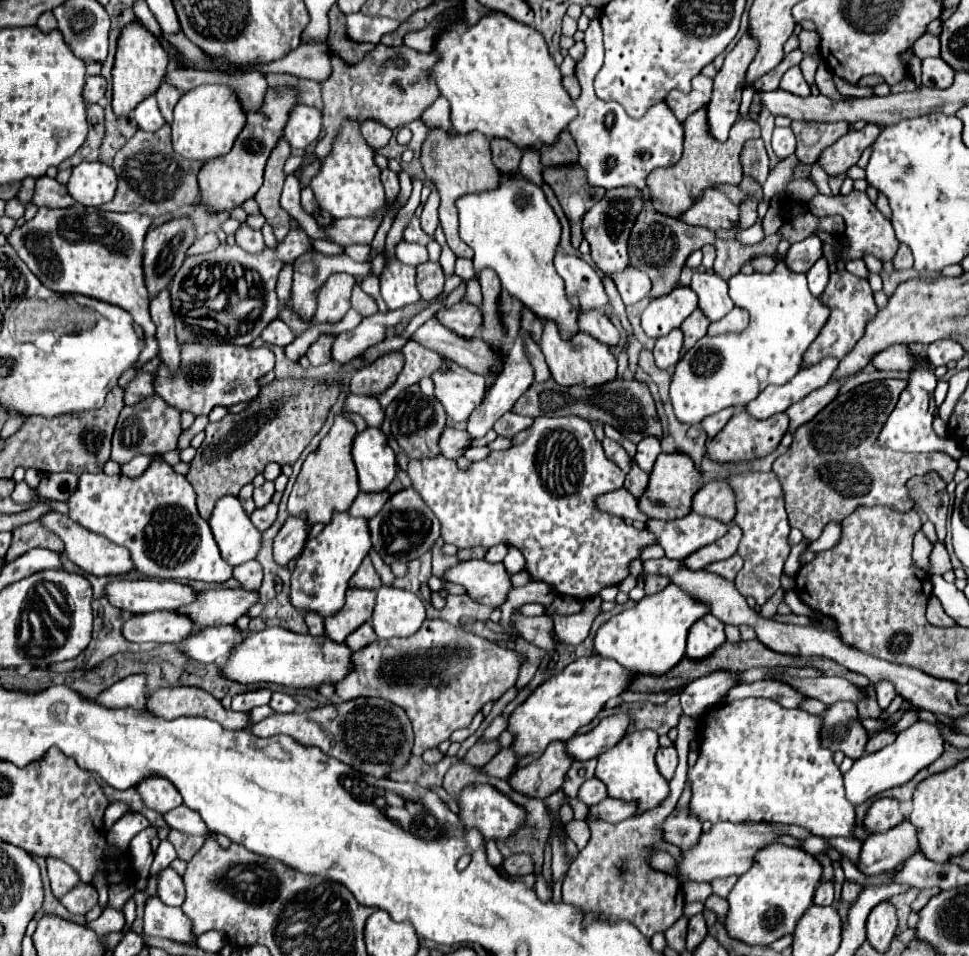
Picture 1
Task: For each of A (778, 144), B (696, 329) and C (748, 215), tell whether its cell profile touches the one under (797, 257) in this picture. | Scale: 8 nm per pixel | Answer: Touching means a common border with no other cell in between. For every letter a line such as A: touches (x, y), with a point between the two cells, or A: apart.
A: apart
B: apart
C: apart

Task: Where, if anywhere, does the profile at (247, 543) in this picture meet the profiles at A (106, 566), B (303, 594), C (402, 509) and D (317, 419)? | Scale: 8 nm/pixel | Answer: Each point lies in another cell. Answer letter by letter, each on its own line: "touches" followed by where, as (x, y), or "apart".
A: apart
B: apart
C: apart
D: touches (218, 500)

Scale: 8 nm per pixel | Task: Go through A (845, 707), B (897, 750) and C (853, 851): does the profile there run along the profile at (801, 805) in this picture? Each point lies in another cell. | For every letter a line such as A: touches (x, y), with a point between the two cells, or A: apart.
A: touches (819, 737)
B: touches (844, 792)
C: touches (838, 836)

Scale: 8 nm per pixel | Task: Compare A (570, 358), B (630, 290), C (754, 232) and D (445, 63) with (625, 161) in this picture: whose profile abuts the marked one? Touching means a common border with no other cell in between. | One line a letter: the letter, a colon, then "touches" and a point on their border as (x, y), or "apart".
A: apart
B: apart
C: apart
D: touches (577, 115)

